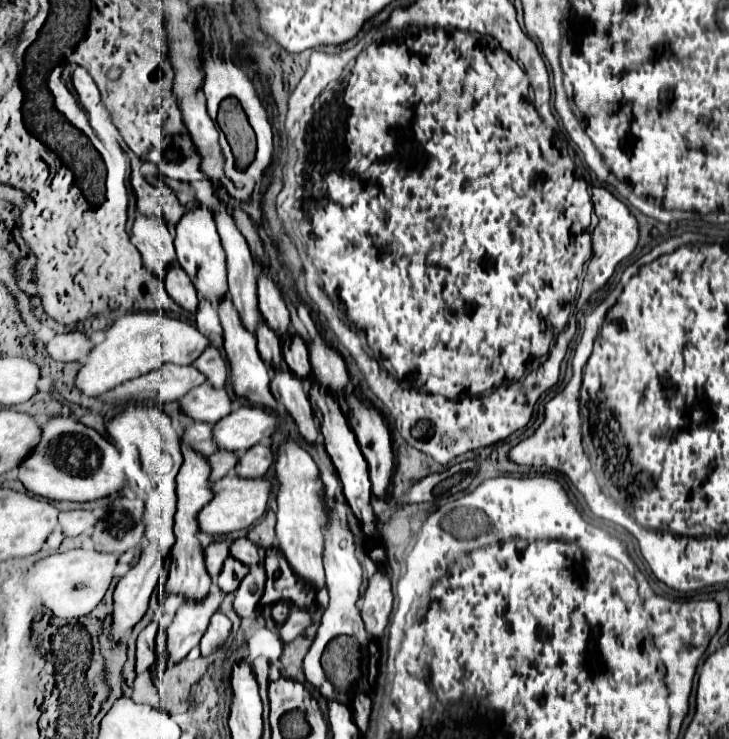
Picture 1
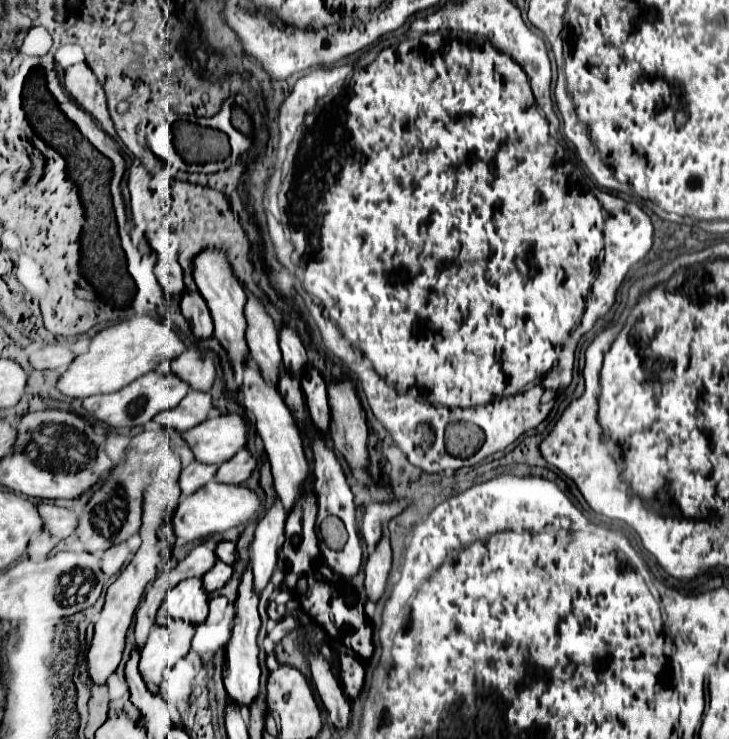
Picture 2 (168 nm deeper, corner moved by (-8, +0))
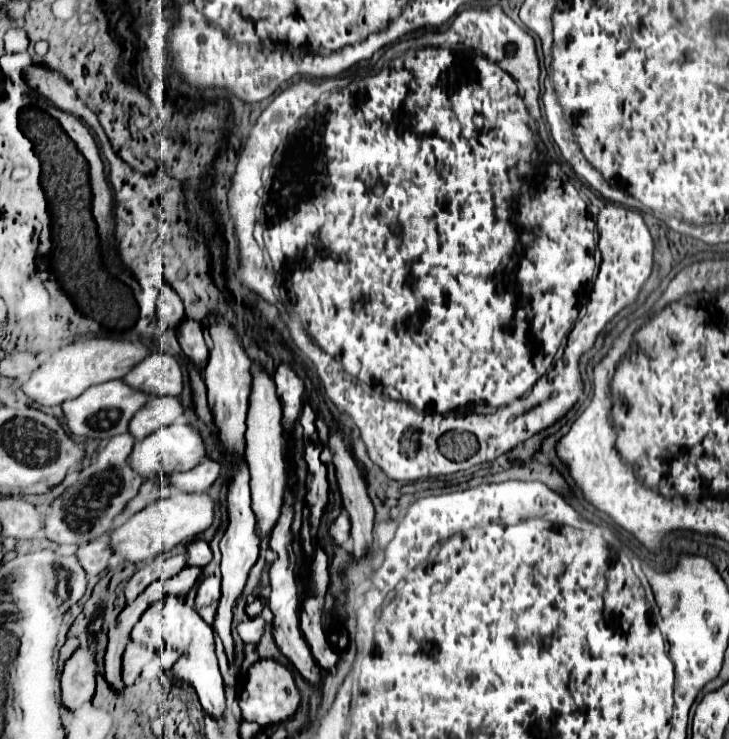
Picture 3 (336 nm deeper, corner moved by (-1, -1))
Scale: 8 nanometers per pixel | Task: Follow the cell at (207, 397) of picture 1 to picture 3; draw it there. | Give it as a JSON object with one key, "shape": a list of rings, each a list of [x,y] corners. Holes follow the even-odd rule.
{"shape":[[[149,396],[143,408],[131,418],[129,422],[129,434],[135,440],[143,440],[149,436],[149,432],[155,432],[161,426],[173,424],[175,418],[183,414],[183,406],[179,398],[173,396]]]}

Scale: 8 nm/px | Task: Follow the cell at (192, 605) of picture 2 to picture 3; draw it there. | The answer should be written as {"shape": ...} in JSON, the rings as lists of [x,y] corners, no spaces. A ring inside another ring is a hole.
{"shape":[[[165,596],[143,612],[143,616],[139,618],[137,628],[133,628],[133,632],[131,632],[131,640],[139,640],[143,646],[149,646],[151,650],[157,650],[157,652],[163,652],[163,648],[179,650],[181,656],[177,658],[177,662],[171,668],[173,676],[195,688],[199,702],[209,716],[217,716],[217,718],[221,716],[221,712],[225,710],[225,690],[223,690],[223,678],[219,674],[219,666],[217,666],[217,658],[215,658],[213,628],[209,624],[205,624],[197,616],[195,610],[185,606],[185,602],[177,596]],[[133,632],[137,632],[137,634],[141,632],[141,634],[135,638]],[[149,632],[153,632],[153,634],[149,634]]]}

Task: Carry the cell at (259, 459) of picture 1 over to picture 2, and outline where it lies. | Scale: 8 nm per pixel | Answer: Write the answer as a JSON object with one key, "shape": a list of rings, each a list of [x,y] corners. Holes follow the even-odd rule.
{"shape":[[[240,449],[234,459],[230,459],[228,463],[220,465],[220,471],[216,473],[218,481],[222,483],[236,483],[242,485],[246,483],[246,479],[252,477],[252,473],[258,469],[258,461],[256,457],[248,451],[248,449]]]}

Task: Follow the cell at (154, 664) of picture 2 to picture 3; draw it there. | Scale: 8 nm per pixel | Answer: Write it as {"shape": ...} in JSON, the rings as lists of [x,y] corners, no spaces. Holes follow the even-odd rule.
{"shape":[[[129,642],[127,648],[125,648],[125,654],[123,654],[123,662],[121,662],[121,682],[123,686],[131,686],[141,668],[155,656],[155,652],[151,652],[149,648],[141,648],[141,644],[133,644]]]}

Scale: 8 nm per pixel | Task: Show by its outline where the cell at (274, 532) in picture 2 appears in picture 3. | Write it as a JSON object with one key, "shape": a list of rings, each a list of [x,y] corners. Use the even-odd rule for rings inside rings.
{"shape":[[[261,366],[251,370],[253,374],[253,396],[249,398],[249,420],[247,420],[247,448],[245,460],[251,470],[251,498],[253,512],[259,520],[261,538],[269,536],[269,528],[273,528],[273,520],[277,520],[277,512],[281,512],[281,496],[285,492],[285,444],[281,440],[281,402],[275,394],[273,378],[263,372]]]}

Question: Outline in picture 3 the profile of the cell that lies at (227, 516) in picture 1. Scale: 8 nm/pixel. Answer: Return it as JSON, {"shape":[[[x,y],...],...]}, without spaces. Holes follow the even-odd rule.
{"shape":[[[173,492],[169,498],[159,498],[157,502],[149,504],[141,512],[133,514],[125,524],[111,532],[111,550],[121,554],[127,562],[145,562],[155,558],[161,552],[169,552],[179,542],[185,542],[205,528],[213,524],[213,500],[207,494],[185,494]]]}

